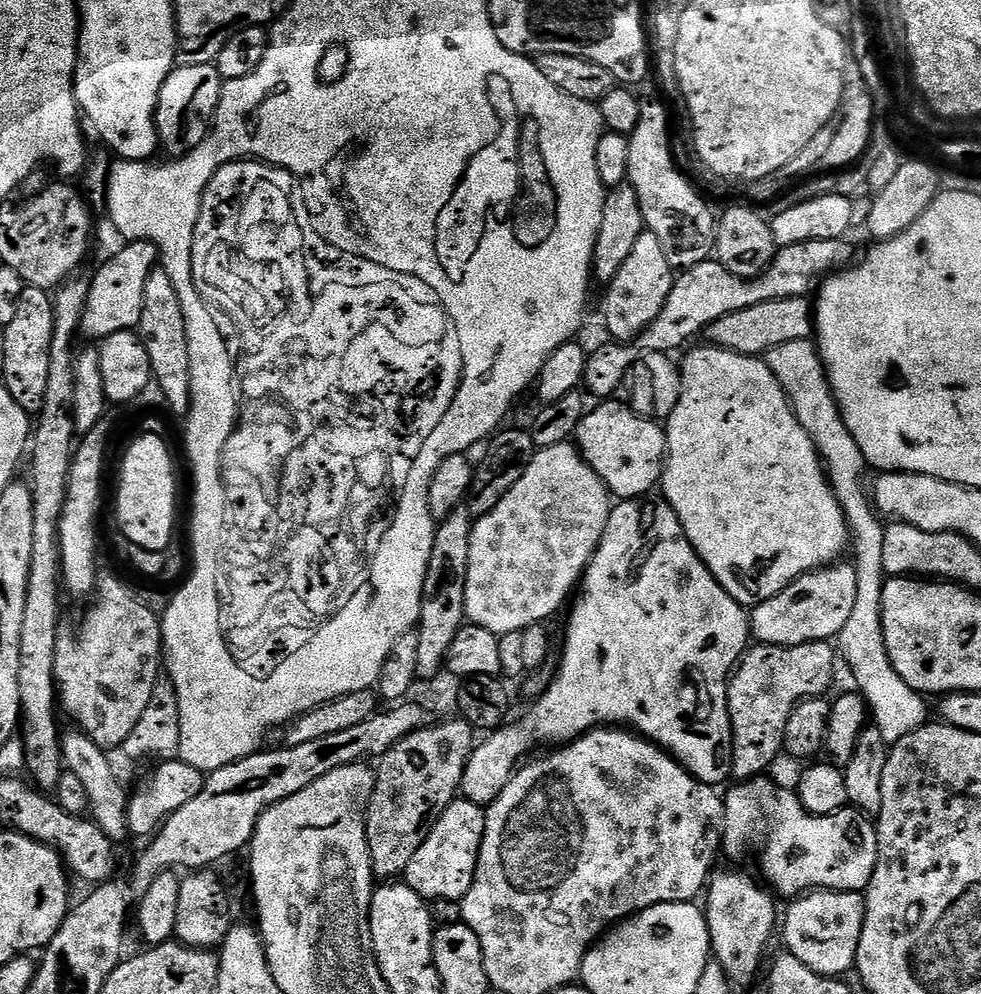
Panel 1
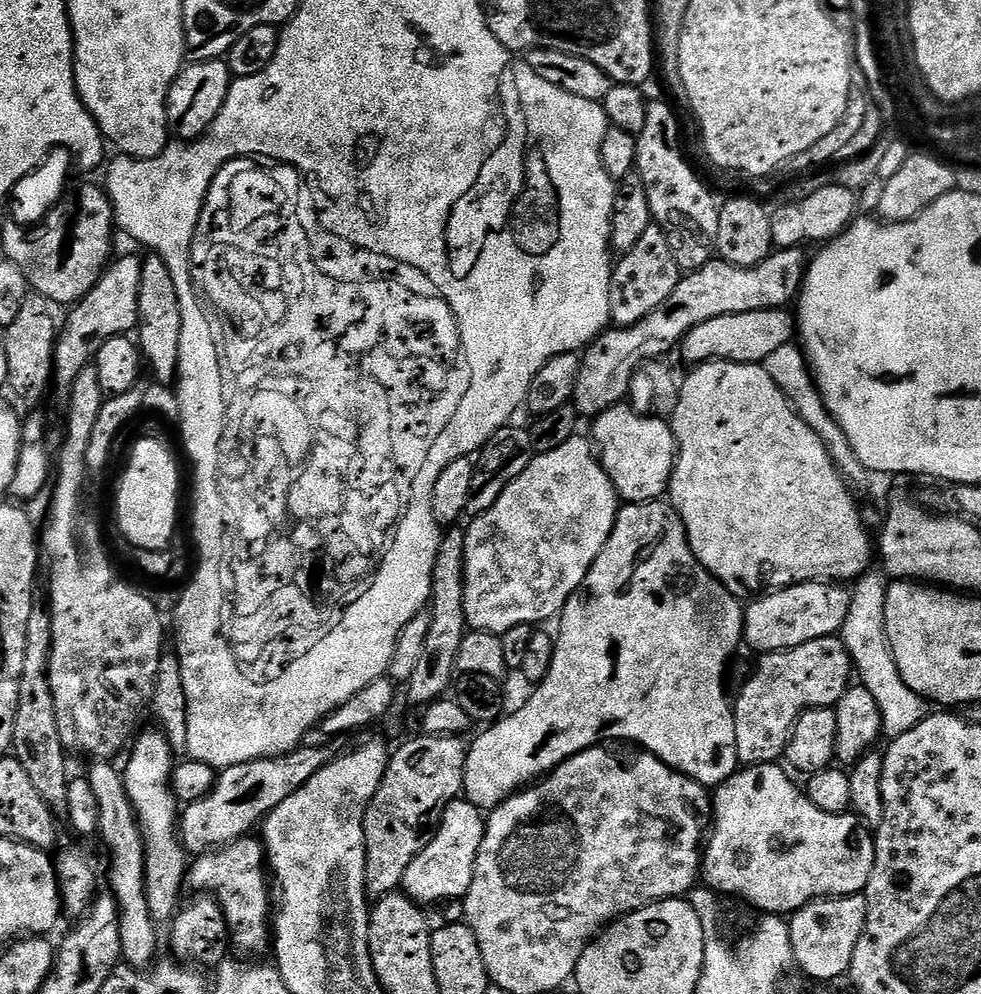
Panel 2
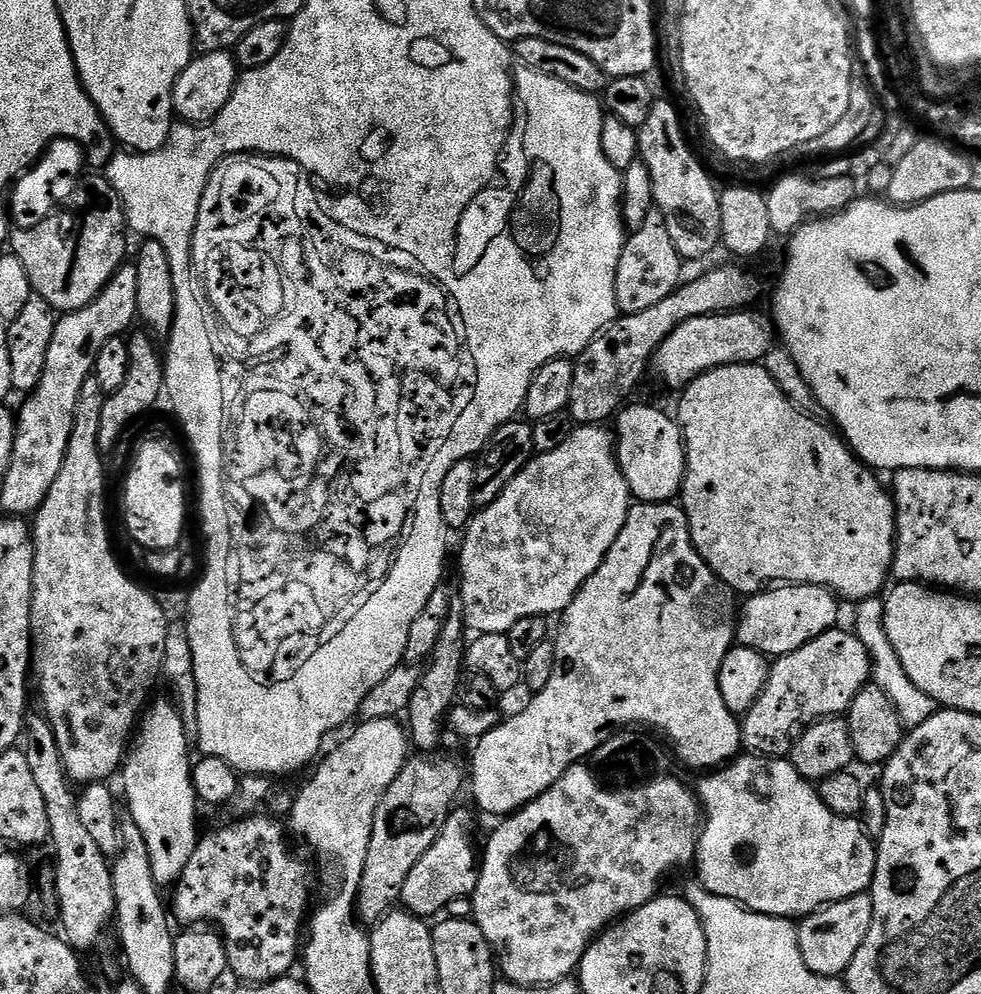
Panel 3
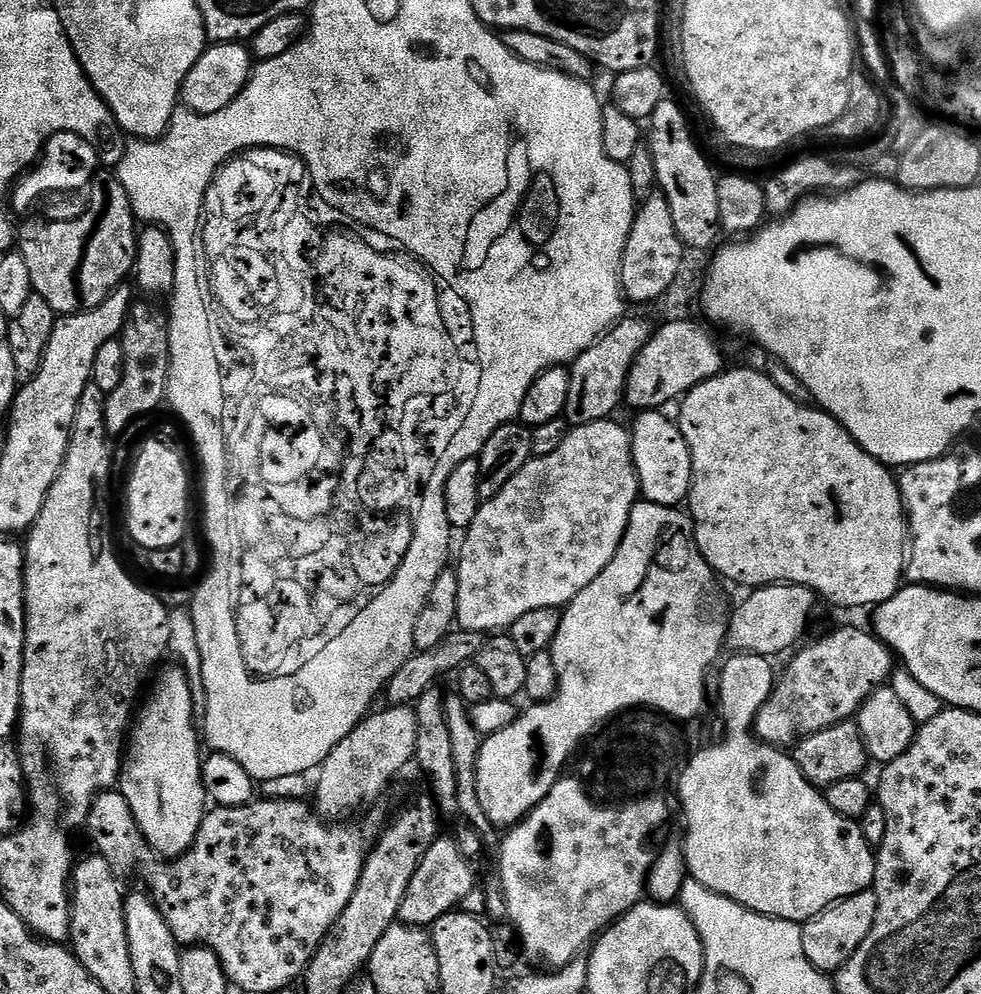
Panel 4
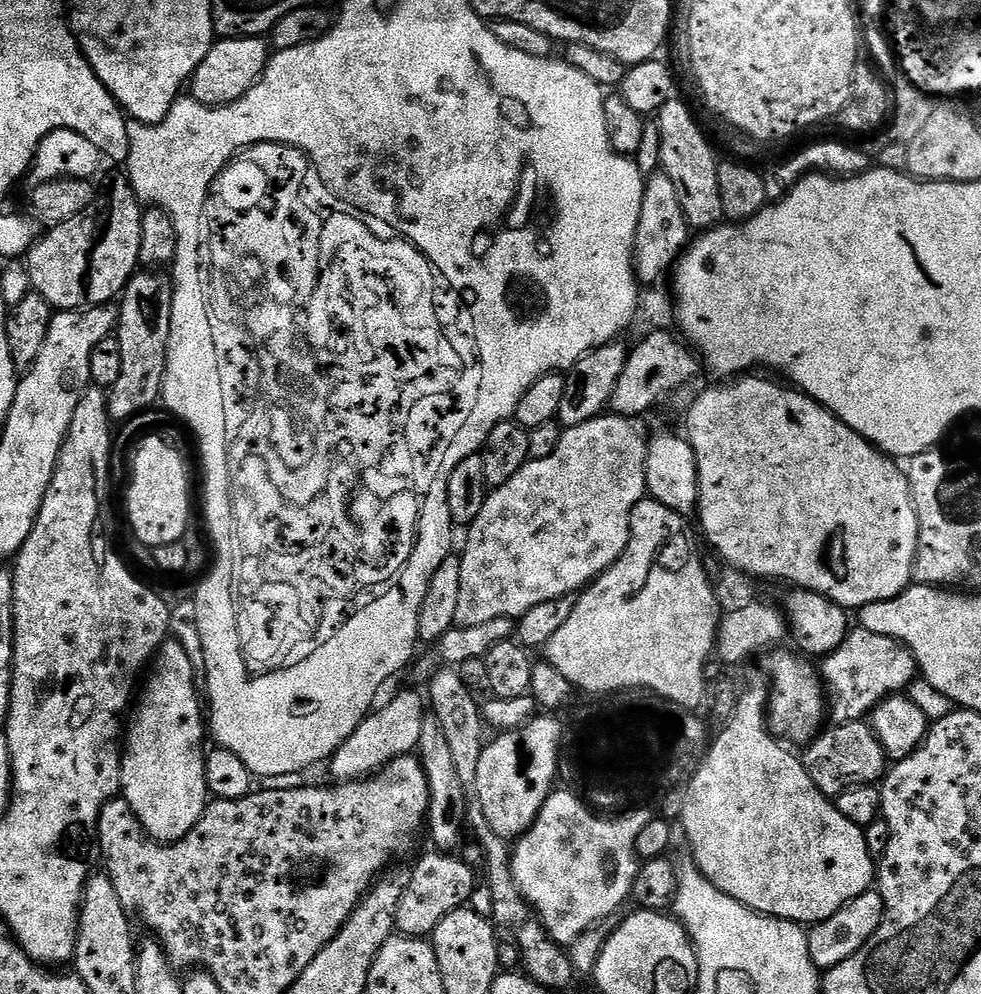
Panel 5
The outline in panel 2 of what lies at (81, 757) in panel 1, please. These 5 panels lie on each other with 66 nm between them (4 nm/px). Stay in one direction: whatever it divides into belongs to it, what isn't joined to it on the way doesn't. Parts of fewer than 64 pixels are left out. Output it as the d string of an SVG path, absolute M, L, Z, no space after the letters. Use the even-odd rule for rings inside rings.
M104 758L91 761L86 779L94 789L98 805L98 836L104 839L106 847L112 851L112 869L108 880L112 883L110 894L116 899L120 911L120 937L122 938L122 960L125 964L141 970L147 969L157 959L156 947L162 940L156 937L154 910L146 894L146 858L144 857L144 833L130 802L130 794L124 785L124 777L119 767ZM156 956L156 957L155 957ZM153 959L153 960L152 960ZM152 960L152 961L151 961Z

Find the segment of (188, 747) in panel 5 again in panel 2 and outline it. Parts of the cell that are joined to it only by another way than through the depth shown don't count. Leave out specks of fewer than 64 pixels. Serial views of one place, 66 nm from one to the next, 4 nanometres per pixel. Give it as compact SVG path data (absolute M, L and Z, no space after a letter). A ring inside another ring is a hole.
M141 731L135 737L136 749L127 753L128 765L123 765L122 775L126 790L130 794L130 802L136 811L136 819L140 822L140 831L144 833L148 901L153 910L176 910L182 904L180 891L185 891L190 867L189 853L184 851L184 844L180 841L176 796L184 800L183 802L201 800L216 784L218 772L217 769L191 758L185 759L185 764L178 765L172 772L174 753L171 742L163 731L155 731ZM172 788L176 791L176 796L172 793Z

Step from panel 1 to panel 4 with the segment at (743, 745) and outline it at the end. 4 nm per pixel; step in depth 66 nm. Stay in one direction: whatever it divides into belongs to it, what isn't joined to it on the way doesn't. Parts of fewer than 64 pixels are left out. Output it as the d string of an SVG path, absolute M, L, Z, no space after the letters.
M836 628L817 644L803 648L795 653L797 656L777 679L772 696L756 715L754 734L765 744L792 746L818 730L852 720L873 688L887 685L894 671L892 649L868 630Z

